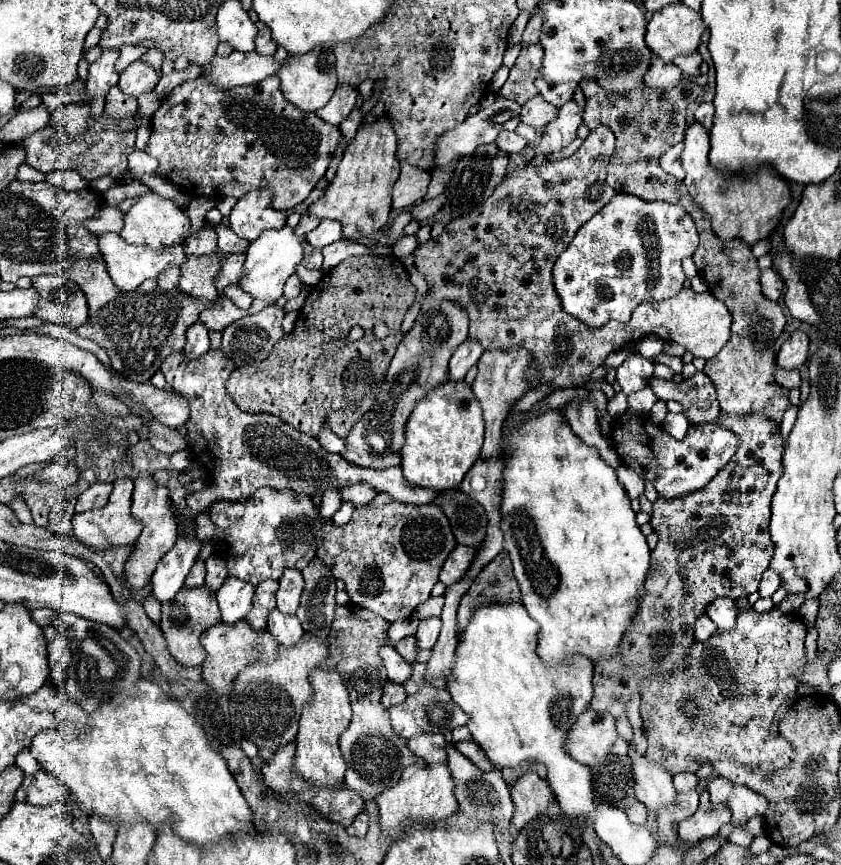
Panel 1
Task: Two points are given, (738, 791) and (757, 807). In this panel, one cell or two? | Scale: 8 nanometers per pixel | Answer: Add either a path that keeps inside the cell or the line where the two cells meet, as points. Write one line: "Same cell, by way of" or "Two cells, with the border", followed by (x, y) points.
Same cell, by way of (748, 799)

